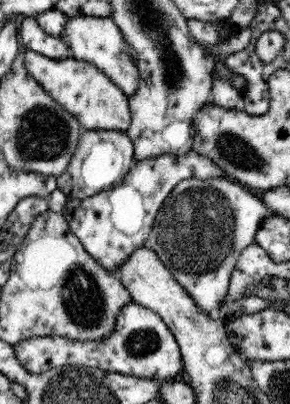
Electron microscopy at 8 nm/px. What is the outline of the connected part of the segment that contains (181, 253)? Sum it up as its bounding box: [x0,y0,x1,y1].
[145,177,272,315]

